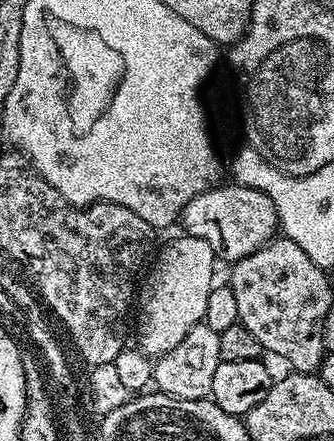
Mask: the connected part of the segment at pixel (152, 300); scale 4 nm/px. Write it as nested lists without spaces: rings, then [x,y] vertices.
[[[179,234],[179,239],[174,239],[166,248],[157,252],[156,262],[151,267],[154,277],[151,287],[147,288],[144,304],[136,311],[136,333],[138,329],[137,346],[151,357],[166,355],[172,349],[176,349],[176,345],[180,345],[180,341],[184,341],[184,337],[192,330],[196,324],[203,322],[206,318],[206,310],[208,309],[208,293],[216,285],[214,279],[214,263],[216,264],[216,256],[212,245],[208,245],[208,241],[200,241],[200,237],[192,237],[191,235]]]

